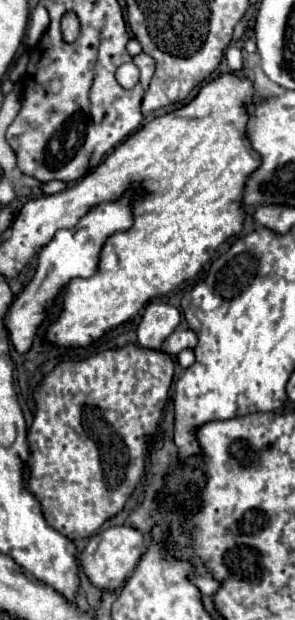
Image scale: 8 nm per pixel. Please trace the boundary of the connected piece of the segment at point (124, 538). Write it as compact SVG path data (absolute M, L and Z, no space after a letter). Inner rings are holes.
M110 527L106 531L100 531L98 535L94 535L88 545L84 547L84 551L80 553L80 565L82 571L86 573L88 581L98 587L104 593L114 593L118 589L124 587L128 575L132 573L139 562L142 555L142 547L145 547L144 537L140 531L132 529L132 527Z

